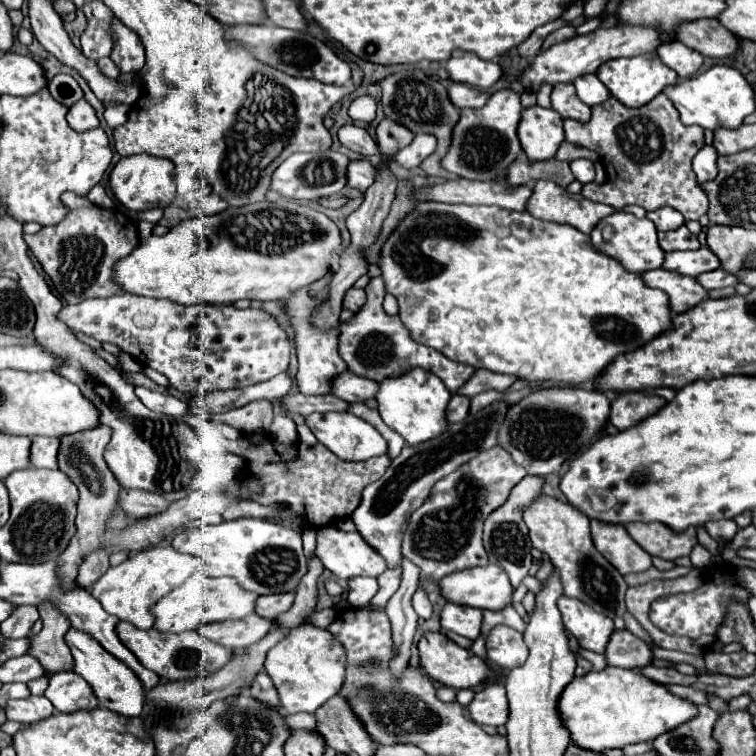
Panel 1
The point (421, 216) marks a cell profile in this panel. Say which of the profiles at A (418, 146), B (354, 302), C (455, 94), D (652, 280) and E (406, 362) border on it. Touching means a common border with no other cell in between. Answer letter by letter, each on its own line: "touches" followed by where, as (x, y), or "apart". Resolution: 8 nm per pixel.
A: apart
B: apart
C: apart
D: touches (657, 289)
E: touches (432, 348)

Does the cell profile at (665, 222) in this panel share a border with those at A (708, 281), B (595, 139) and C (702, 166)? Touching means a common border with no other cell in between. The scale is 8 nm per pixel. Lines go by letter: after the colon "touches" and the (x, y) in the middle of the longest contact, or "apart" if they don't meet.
A: apart
B: touches (672, 208)
C: apart

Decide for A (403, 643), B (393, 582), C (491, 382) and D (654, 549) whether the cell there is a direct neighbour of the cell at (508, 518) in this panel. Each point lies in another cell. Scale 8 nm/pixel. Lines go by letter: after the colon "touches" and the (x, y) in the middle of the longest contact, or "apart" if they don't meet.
A: apart
B: apart
C: apart
D: apart

